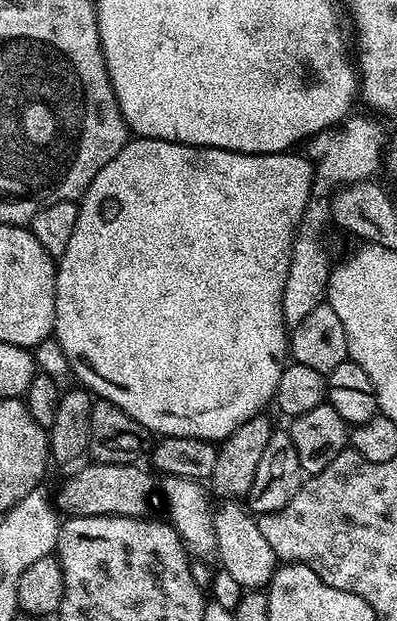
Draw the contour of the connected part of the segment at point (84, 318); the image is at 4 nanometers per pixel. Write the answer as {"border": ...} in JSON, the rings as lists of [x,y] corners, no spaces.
{"border":[[[128,139],[127,144],[121,150],[121,154],[117,154],[117,158],[113,158],[113,162],[109,162],[109,166],[103,167],[101,174],[97,174],[97,178],[93,178],[89,190],[78,201],[77,226],[69,238],[69,247],[66,248],[65,254],[58,257],[55,269],[55,331],[53,339],[63,348],[71,367],[72,377],[82,387],[100,400],[108,400],[117,406],[121,406],[121,410],[125,410],[125,414],[129,414],[129,418],[137,418],[137,422],[141,422],[141,426],[148,428],[152,434],[158,434],[160,437],[201,438],[212,442],[226,440],[241,425],[249,422],[249,418],[260,415],[266,404],[270,405],[274,401],[277,382],[281,382],[281,374],[289,360],[289,329],[285,321],[283,321],[281,294],[285,290],[285,278],[291,261],[291,247],[295,241],[295,234],[299,230],[301,218],[305,214],[305,206],[311,197],[311,182],[313,179],[312,165],[310,163],[303,164],[301,157],[291,155],[295,154],[288,154],[287,152],[265,152],[262,154],[230,152],[220,148],[194,148],[188,144],[174,144],[168,140]]]}

